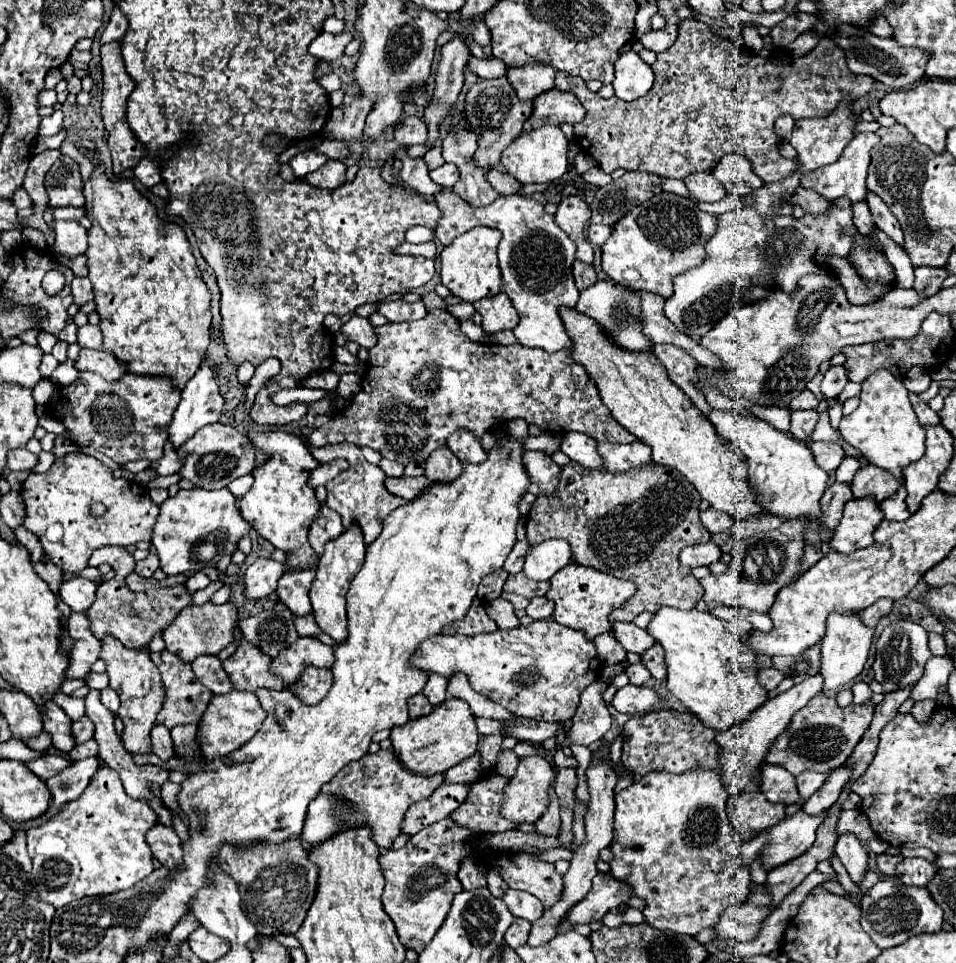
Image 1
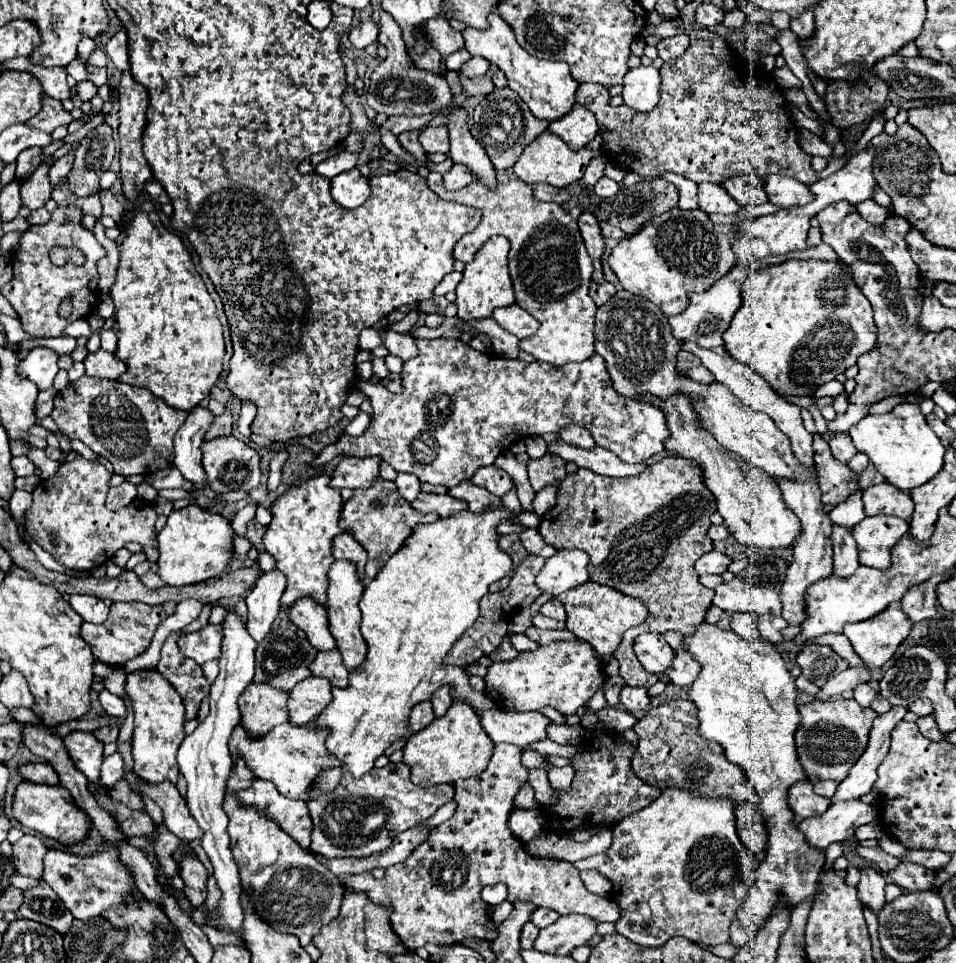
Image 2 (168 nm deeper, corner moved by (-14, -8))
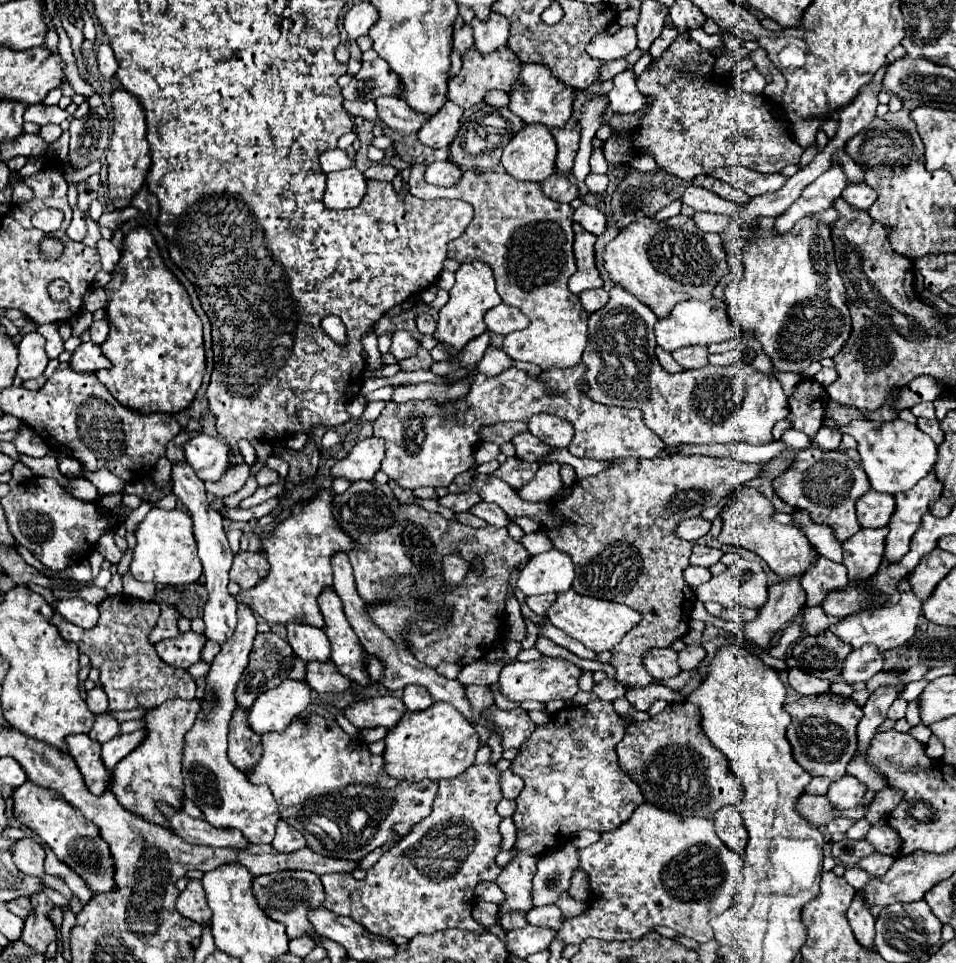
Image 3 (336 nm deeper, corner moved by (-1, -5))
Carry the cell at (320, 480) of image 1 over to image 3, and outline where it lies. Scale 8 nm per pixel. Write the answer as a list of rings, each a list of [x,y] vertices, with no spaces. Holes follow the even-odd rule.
[[[366,438],[358,442],[350,454],[338,460],[330,474],[334,478],[346,478],[350,482],[356,480],[372,480],[374,474],[380,470],[380,462],[384,456],[384,440],[382,438]]]

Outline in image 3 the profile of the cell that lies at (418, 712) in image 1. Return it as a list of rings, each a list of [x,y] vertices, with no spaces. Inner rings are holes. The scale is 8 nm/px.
[[[380,696],[356,700],[352,706],[344,710],[344,716],[358,728],[374,728],[384,726],[388,730],[394,728],[406,714],[406,704],[396,696]]]

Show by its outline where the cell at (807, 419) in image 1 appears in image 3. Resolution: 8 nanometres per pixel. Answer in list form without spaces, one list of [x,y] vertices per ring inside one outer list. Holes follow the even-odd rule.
[[[812,446],[804,448],[798,452],[798,464],[794,472],[780,476],[778,480],[772,482],[772,486],[776,494],[792,508],[806,510],[810,518],[818,524],[830,524],[838,540],[846,540],[860,530],[854,504],[858,496],[862,496],[870,488],[870,484],[866,472],[862,472],[860,466],[846,454],[822,452],[820,448],[812,448]]]

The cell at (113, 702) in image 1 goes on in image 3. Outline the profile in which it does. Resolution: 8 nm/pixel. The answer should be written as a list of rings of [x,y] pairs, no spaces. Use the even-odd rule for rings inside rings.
[[[94,686],[86,696],[86,704],[92,714],[102,714],[108,710],[108,696],[100,686]]]

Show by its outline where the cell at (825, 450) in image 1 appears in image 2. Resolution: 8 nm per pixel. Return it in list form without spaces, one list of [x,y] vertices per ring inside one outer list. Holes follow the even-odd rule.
[[[837,433],[835,437],[829,439],[829,447],[831,447],[831,453],[835,459],[847,463],[857,451],[855,451],[855,445],[851,443],[851,437],[847,433]]]

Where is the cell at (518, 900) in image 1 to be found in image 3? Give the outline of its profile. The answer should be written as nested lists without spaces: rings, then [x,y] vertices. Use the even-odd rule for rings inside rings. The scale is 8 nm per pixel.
[[[538,906],[538,908],[532,908],[528,914],[526,914],[526,920],[528,924],[532,926],[544,926],[544,928],[554,928],[554,930],[560,930],[562,926],[562,912],[558,906]]]

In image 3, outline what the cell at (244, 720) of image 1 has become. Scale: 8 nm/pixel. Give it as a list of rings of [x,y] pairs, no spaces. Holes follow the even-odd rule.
[[[318,714],[296,718],[284,732],[266,732],[262,736],[262,758],[258,760],[256,766],[252,766],[252,770],[248,772],[248,778],[254,784],[266,784],[272,790],[278,802],[282,820],[294,826],[306,838],[306,844],[314,852],[324,854],[324,856],[334,856],[334,858],[346,858],[346,860],[364,858],[374,848],[388,842],[394,834],[406,836],[406,832],[410,832],[410,828],[418,824],[418,820],[426,818],[432,812],[432,802],[438,790],[438,782],[434,780],[400,782],[400,780],[390,778],[384,770],[382,756],[370,754],[368,744],[364,744],[362,740],[350,738],[338,726],[336,720],[330,720]],[[354,810],[364,810],[370,816],[368,820],[372,820],[372,830],[362,830],[360,832],[362,838],[358,842],[346,824],[346,818]]]

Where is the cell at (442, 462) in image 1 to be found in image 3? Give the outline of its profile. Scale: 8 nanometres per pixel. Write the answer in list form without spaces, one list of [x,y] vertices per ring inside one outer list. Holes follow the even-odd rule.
[[[478,502],[468,512],[482,518],[482,520],[486,520],[492,526],[498,526],[498,528],[502,528],[510,522],[510,518],[502,512],[502,508],[496,506],[496,504],[490,504],[490,502]]]

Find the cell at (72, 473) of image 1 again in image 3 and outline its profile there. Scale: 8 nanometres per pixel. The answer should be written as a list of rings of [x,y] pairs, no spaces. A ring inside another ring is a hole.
[[[28,478],[26,482],[12,488],[6,498],[2,498],[2,508],[16,542],[26,546],[44,566],[52,570],[64,570],[86,560],[96,548],[104,530],[116,524],[112,514],[102,516],[94,502],[84,502],[72,496],[54,478]]]

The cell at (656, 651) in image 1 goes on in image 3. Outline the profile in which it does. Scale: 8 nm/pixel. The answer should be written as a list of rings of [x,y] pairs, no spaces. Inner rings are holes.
[[[686,646],[684,650],[678,652],[678,662],[682,672],[694,670],[704,658],[706,658],[706,650],[702,646]]]

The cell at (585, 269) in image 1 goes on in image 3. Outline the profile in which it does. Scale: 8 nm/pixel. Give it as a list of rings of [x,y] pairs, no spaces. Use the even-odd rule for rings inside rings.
[[[594,288],[594,290],[584,290],[580,294],[580,302],[584,306],[584,310],[590,314],[590,312],[596,312],[598,308],[602,308],[608,300],[608,292],[604,288]]]

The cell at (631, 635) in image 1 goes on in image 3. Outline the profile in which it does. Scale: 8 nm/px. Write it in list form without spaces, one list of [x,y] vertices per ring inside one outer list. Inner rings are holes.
[[[650,648],[650,650],[646,650],[642,664],[652,674],[652,678],[656,678],[656,680],[680,674],[678,656],[672,648]]]

